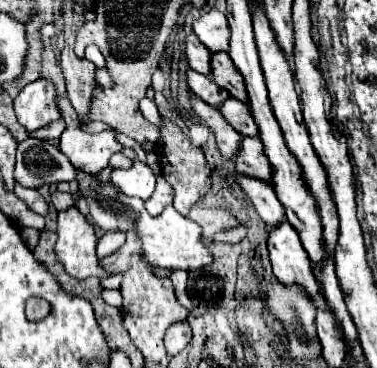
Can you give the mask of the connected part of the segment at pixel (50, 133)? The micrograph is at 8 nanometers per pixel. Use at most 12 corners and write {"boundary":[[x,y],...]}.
{"boundary":[[63,118],[37,131],[28,132],[38,139],[59,139],[66,129]]}

